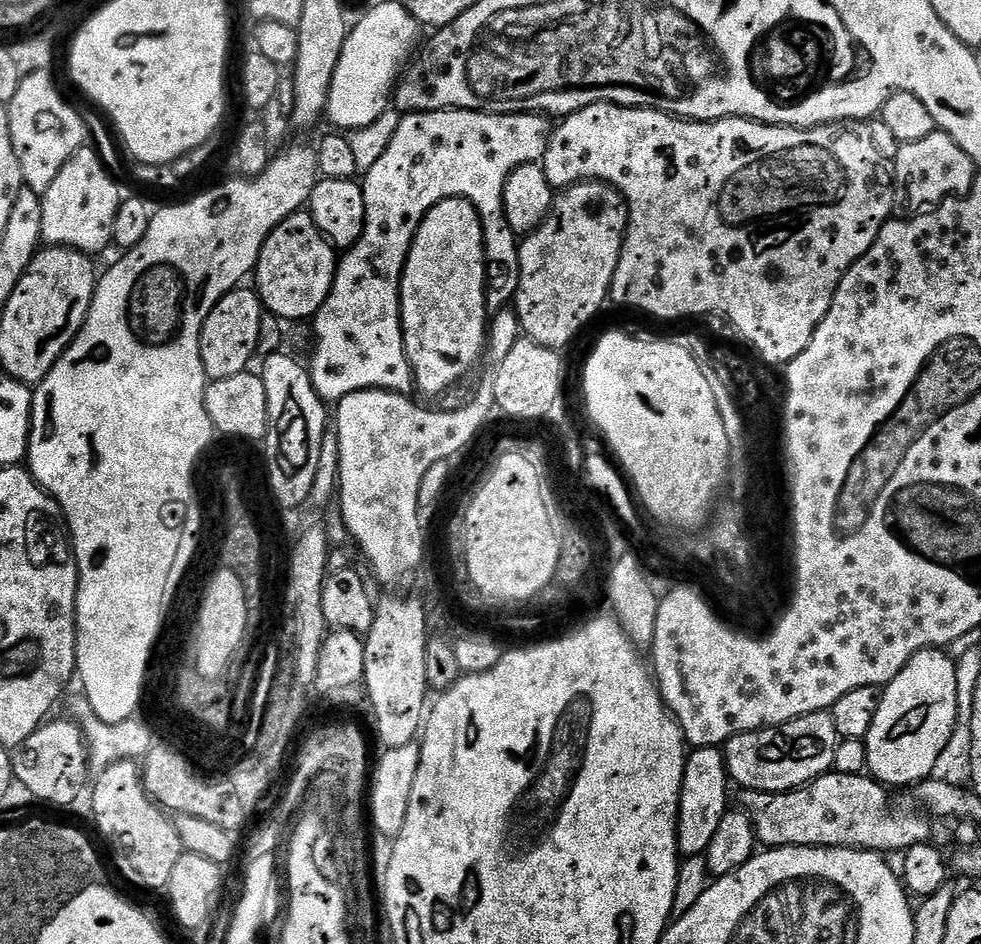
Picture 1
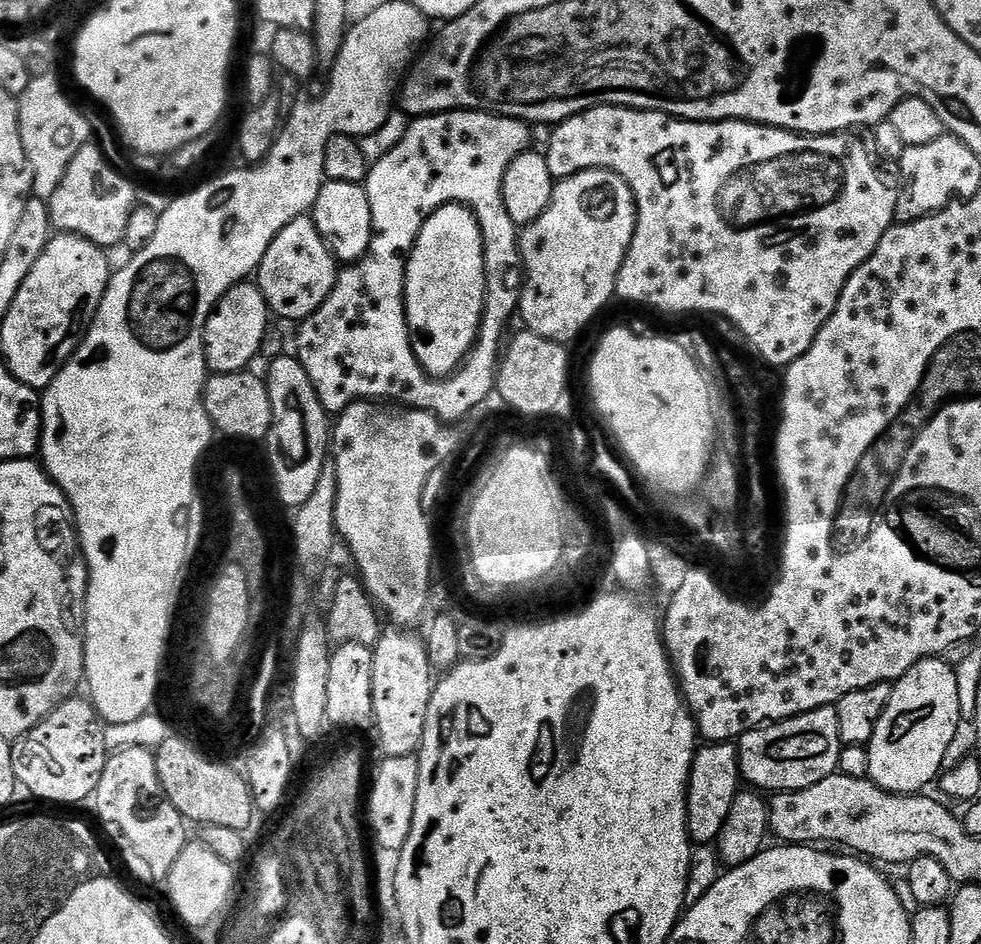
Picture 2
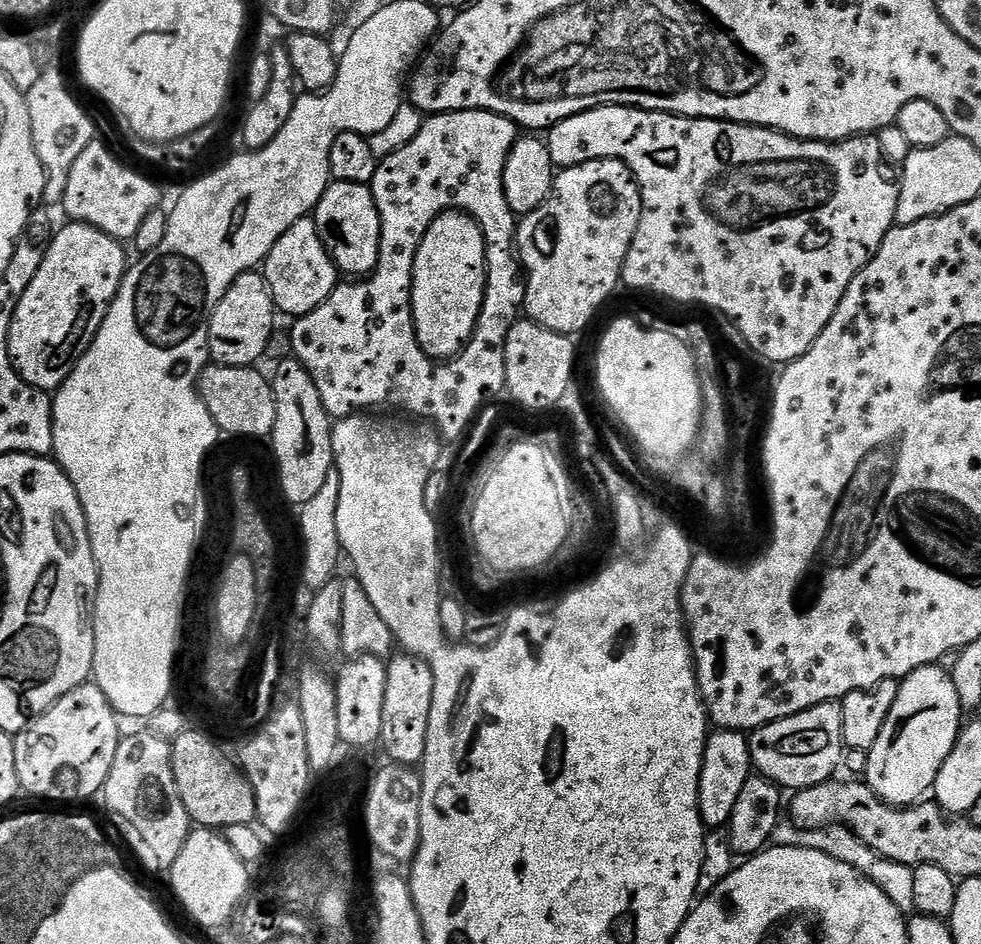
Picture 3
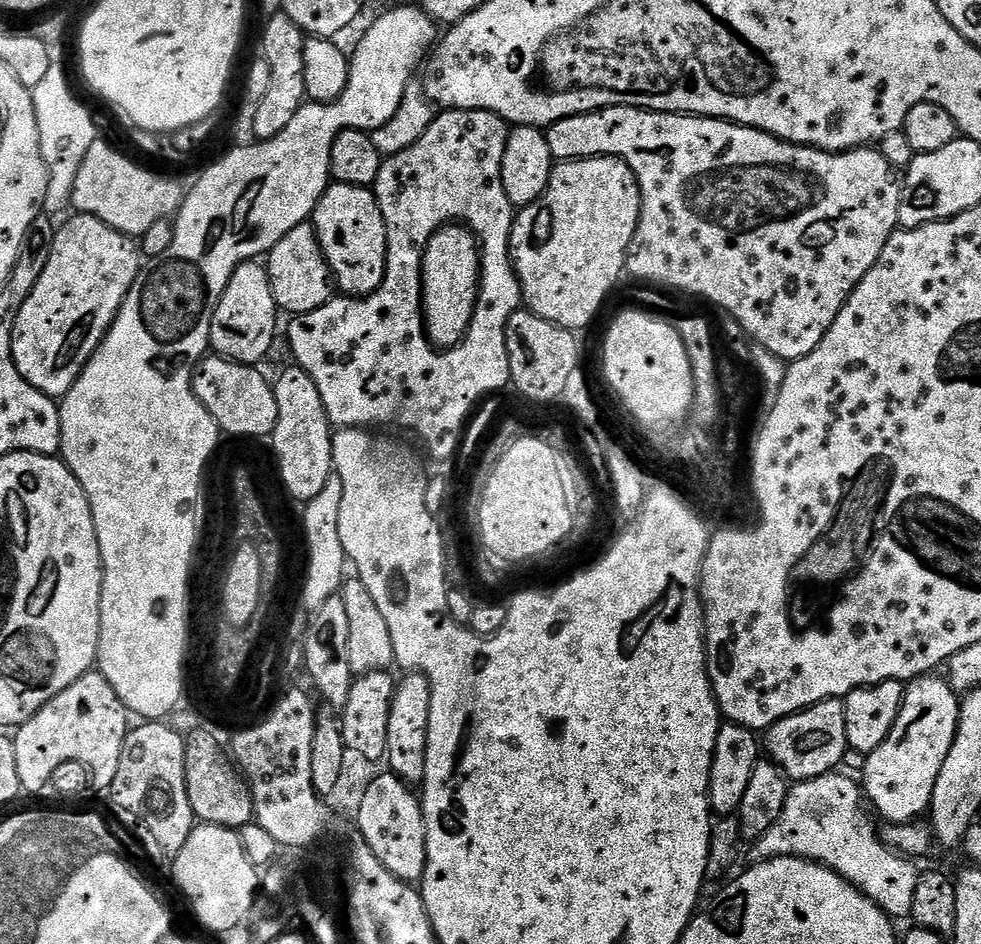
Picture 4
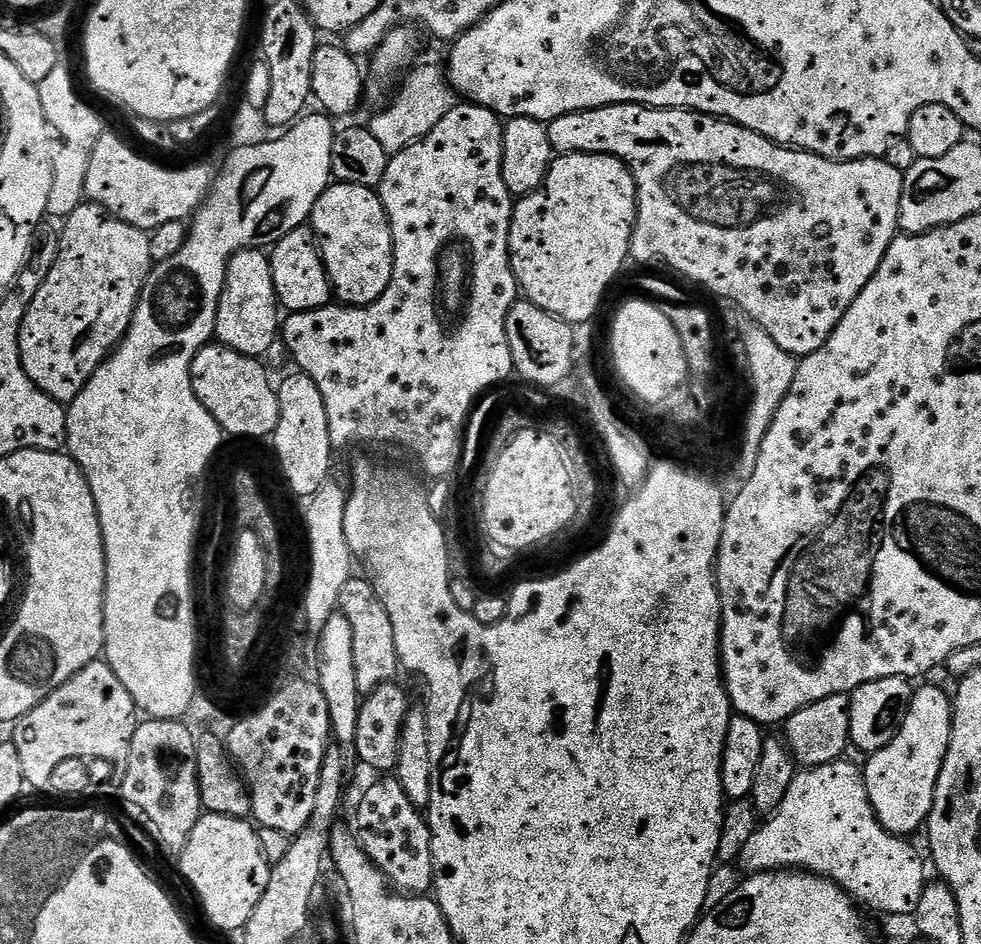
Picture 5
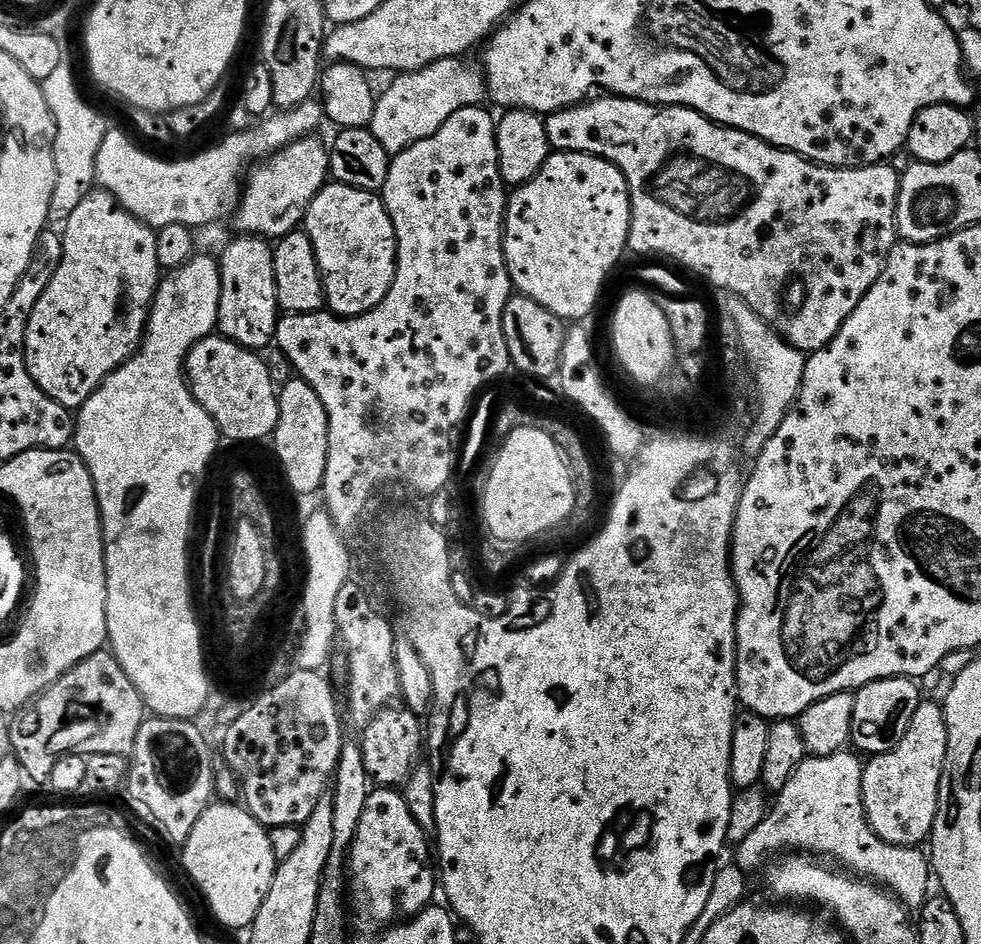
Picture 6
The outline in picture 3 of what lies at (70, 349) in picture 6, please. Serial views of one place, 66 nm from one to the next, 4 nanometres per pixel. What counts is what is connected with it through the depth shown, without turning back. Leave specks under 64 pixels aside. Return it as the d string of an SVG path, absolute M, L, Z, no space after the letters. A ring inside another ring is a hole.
M68 222L65 225L61 232L59 229L53 235L34 282L26 286L26 294L22 294L22 302L18 302L14 310L8 339L10 362L16 373L30 386L49 394L55 393L62 382L70 378L77 360L82 358L82 354L94 342L118 294L122 278L130 267L130 259L124 253L125 245L121 241L110 238L105 232L89 224Z

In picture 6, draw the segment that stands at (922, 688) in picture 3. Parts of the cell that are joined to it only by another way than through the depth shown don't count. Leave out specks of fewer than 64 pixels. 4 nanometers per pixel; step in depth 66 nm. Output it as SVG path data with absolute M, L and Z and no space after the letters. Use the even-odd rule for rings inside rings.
M921 702L914 718L910 718L910 726L892 751L873 756L864 764L864 777L862 778L862 798L864 809L868 815L870 826L886 842L899 848L915 848L923 845L931 837L934 818L938 810L938 794L940 793L940 779L946 762L948 749L948 731L944 721L944 710L939 703L928 704Z

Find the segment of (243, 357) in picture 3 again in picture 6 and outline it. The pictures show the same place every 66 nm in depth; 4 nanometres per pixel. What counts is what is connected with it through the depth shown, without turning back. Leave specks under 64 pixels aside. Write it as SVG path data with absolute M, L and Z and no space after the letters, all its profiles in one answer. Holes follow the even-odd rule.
M247 234L232 240L218 256L220 266L220 309L218 332L244 348L264 350L276 339L276 322L281 315L274 278L274 248L267 239Z

